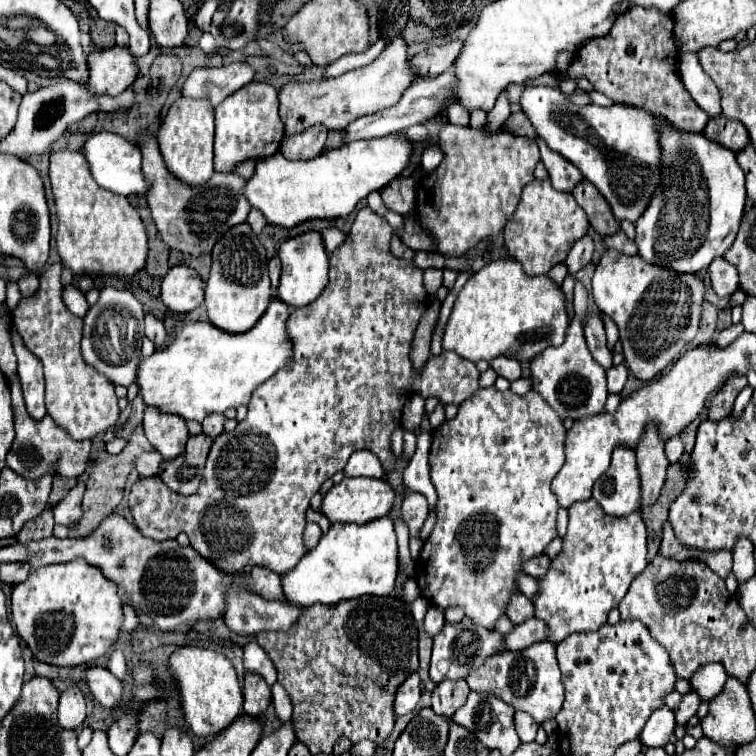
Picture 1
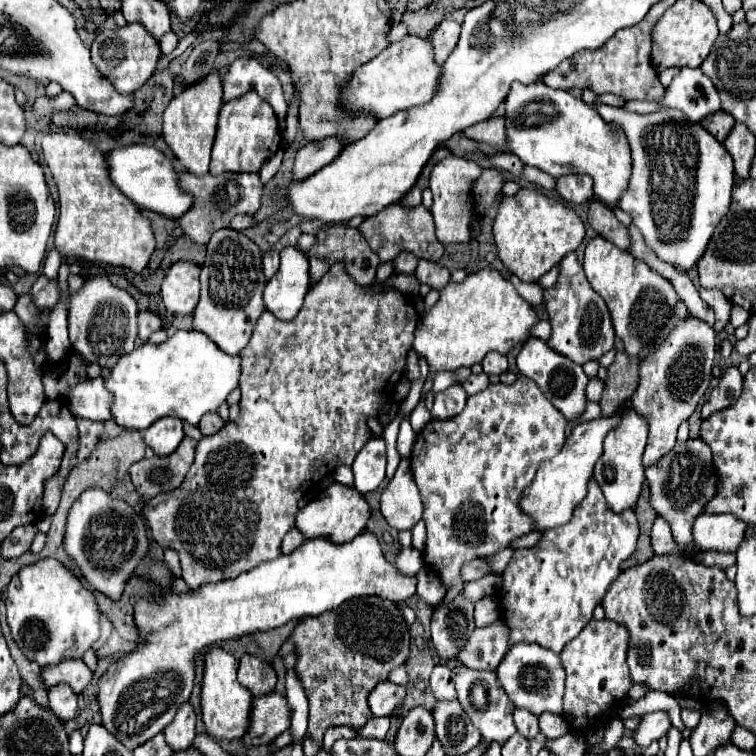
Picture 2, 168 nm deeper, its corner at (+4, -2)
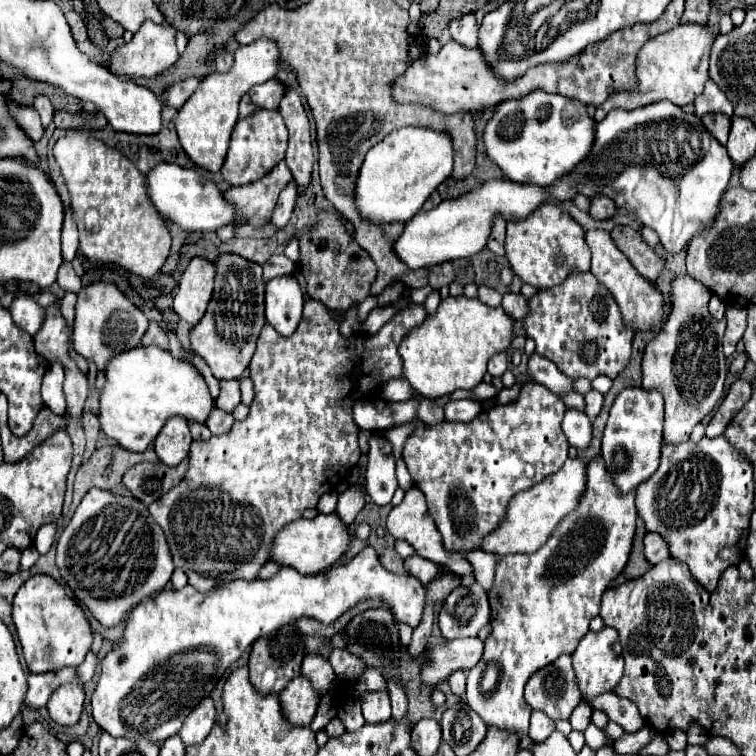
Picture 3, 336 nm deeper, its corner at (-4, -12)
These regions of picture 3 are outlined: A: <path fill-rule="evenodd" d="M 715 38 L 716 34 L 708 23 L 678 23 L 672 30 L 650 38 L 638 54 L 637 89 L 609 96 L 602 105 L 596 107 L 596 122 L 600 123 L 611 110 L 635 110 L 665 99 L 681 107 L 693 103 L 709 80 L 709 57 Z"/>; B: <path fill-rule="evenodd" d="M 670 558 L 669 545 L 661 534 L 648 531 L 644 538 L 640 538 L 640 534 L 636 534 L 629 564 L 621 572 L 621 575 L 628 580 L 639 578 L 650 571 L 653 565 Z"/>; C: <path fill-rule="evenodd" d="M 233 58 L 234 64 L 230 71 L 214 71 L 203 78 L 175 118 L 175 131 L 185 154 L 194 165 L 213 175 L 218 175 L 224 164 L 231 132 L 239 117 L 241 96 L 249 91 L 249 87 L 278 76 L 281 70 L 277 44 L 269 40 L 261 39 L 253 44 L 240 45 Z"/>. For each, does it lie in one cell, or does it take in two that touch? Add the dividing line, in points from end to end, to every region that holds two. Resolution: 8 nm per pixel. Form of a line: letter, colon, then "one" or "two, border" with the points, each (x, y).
A: one
B: two, border (644, 538), (643, 555), (652, 565)
C: one

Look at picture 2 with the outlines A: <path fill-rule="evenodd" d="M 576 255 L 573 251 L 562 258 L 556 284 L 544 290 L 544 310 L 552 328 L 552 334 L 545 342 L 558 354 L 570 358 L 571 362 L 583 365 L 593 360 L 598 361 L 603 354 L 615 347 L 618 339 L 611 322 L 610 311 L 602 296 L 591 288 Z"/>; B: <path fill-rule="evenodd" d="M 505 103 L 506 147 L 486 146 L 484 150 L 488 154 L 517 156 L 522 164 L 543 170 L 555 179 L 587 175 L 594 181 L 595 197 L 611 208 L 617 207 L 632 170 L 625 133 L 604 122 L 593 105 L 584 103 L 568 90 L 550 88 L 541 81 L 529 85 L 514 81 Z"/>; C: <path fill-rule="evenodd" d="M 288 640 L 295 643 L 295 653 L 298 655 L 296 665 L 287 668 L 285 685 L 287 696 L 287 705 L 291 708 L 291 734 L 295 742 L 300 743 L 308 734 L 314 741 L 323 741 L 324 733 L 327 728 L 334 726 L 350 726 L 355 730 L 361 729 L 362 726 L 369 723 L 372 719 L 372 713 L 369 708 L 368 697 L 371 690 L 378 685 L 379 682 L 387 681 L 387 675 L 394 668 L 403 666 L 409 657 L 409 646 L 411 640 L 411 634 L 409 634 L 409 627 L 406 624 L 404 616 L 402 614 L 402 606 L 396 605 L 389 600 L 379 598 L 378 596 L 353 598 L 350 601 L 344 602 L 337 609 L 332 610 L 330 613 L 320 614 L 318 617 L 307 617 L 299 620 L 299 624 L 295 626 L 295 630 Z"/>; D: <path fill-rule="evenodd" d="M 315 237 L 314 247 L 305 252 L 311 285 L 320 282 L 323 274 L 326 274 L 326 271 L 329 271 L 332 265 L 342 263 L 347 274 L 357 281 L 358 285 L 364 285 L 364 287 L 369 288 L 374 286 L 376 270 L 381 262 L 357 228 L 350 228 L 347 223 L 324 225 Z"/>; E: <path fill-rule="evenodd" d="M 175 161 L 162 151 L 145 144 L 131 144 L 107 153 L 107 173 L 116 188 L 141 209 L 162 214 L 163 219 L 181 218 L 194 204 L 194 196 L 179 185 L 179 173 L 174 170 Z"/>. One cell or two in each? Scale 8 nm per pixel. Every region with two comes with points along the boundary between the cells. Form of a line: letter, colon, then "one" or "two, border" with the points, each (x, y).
A: one
B: one
C: two, border (295, 665), (294, 668), (308, 703), (307, 733)
D: one
E: one

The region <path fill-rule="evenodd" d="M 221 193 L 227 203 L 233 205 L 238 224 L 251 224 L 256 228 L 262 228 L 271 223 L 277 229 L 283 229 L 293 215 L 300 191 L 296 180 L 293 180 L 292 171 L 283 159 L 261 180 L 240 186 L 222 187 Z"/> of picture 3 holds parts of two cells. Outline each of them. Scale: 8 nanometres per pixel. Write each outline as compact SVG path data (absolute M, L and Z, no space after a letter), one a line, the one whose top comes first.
M285 159L261 180L240 186L222 187L222 197L233 205L238 224L262 228L270 223L280 191L293 180Z
M290 180L283 190L280 191L273 215L270 219L270 223L274 227L283 229L283 227L288 225L294 209L296 208L296 200L298 199L299 194L300 191L296 180Z

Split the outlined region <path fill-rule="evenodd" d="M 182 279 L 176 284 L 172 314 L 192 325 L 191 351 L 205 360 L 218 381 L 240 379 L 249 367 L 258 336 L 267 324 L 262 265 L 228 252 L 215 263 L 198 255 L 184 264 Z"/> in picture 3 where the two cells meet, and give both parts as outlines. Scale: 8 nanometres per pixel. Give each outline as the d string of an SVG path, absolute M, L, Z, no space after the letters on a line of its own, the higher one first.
M228 252L214 263L215 281L212 297L204 317L191 328L191 351L205 360L218 381L240 379L249 367L257 347L258 336L267 324L262 265Z
M198 255L184 264L182 279L176 284L172 314L194 327L206 313L212 297L215 281L215 267Z

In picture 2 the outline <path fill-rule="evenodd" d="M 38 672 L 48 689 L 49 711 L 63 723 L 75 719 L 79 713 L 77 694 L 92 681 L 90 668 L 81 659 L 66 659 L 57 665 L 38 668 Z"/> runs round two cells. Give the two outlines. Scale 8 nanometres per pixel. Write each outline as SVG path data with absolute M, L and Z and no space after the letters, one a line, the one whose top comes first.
M66 659L57 665L38 668L39 679L45 689L55 684L66 682L78 694L86 689L92 681L93 672L81 659Z
M66 682L55 684L47 691L50 705L49 711L54 713L63 723L75 719L77 713L79 713L78 693Z

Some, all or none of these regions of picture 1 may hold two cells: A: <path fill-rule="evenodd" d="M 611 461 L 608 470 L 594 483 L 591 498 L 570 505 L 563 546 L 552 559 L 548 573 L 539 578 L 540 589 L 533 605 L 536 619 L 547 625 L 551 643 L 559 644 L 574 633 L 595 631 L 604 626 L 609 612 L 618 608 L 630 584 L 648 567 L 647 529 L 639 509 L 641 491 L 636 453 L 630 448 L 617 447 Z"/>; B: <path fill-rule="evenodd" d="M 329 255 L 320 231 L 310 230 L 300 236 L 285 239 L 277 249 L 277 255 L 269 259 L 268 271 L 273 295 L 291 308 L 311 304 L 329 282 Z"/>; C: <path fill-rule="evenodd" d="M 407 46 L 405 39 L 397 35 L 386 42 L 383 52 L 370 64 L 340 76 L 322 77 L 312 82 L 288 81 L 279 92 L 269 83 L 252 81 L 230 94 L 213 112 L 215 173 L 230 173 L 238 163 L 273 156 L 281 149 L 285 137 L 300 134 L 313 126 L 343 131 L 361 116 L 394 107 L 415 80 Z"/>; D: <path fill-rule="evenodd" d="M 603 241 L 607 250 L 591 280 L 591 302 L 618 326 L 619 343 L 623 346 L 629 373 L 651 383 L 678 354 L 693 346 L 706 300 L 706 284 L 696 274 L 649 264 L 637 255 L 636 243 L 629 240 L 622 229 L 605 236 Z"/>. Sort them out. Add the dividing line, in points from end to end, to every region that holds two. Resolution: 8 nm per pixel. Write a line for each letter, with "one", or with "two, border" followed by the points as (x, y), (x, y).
A: two, border (591, 498), (610, 515), (626, 515), (631, 511), (639, 510)
B: two, border (277, 255), (280, 261), (280, 274), (275, 295)
C: two, border (278, 92), (278, 116), (285, 136)
D: two, border (607, 250), (615, 249), (627, 255), (636, 255)

